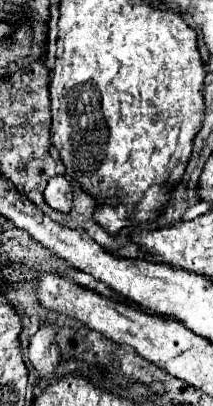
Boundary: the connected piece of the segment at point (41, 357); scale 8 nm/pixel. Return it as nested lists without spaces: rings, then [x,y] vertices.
[[[42,323],[40,329],[30,337],[28,359],[38,369],[40,377],[44,377],[44,379],[50,379],[54,375],[54,369],[60,361],[56,333],[58,333],[58,329],[54,325]]]

